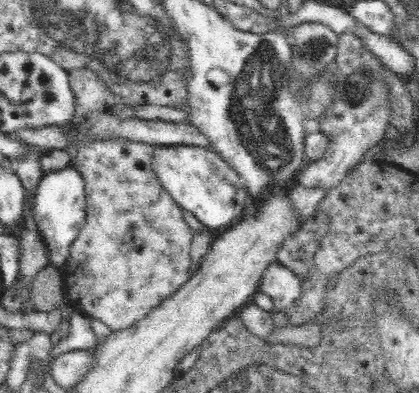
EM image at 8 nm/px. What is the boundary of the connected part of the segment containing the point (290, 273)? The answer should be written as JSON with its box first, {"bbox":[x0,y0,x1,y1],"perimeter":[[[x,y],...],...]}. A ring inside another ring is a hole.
{"bbox":[260,262,303,312],"perimeter":[[[280,262],[271,264],[263,272],[260,290],[268,294],[276,312],[283,312],[302,292],[303,282],[290,265]]]}

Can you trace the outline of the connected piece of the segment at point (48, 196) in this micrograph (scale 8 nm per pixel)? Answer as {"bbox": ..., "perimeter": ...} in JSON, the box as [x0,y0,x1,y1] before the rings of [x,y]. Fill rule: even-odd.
{"bbox":[34,161,88,270],"perimeter":[[[70,161],[59,170],[48,170],[41,176],[34,202],[34,220],[42,231],[42,242],[48,250],[48,263],[62,270],[72,258],[72,248],[78,233],[85,224],[88,208],[86,179],[80,167]]]}

